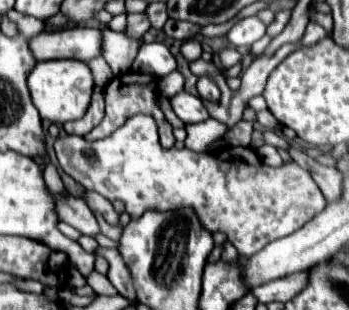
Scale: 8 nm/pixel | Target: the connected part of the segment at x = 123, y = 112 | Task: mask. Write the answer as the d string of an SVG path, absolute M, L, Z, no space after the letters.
M127 71L119 77L113 77L107 87L105 87L105 103L107 103L107 109L105 109L105 119L101 121L101 125L97 125L93 131L89 131L85 135L87 141L97 141L97 139L103 139L103 137L109 137L115 129L119 129L129 117L137 115L137 113L145 113L145 115L151 115L155 119L155 123L159 125L159 140L160 144L165 149L171 149L175 145L175 137L173 137L173 127L167 123L165 115L161 113L161 109L157 107L157 97L155 97L155 89L157 89L157 79L155 77L149 77L149 75L143 75L143 73L135 73L135 71Z

